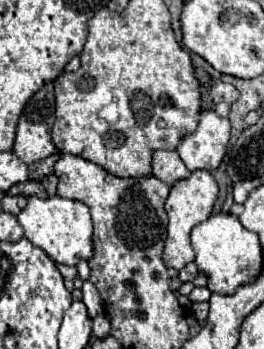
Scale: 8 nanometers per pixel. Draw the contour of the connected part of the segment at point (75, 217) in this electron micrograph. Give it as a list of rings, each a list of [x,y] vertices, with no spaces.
[[[36,196],[28,198],[28,206],[18,214],[18,222],[24,228],[24,236],[36,246],[42,248],[54,262],[76,266],[80,260],[90,260],[94,256],[92,248],[92,218],[86,204],[78,200],[68,200],[52,196],[40,200]]]

